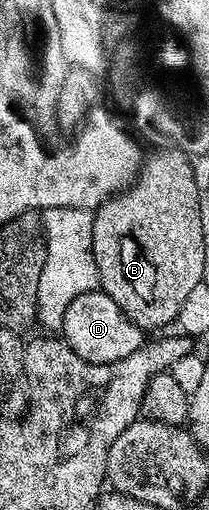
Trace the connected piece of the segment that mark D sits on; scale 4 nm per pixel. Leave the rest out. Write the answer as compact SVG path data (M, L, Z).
M96 289L89 293L83 293L81 297L75 297L69 309L65 309L65 321L61 328L63 342L81 357L90 363L112 363L129 357L129 353L137 353L145 341L145 332L142 327L129 321L125 313L102 291Z

